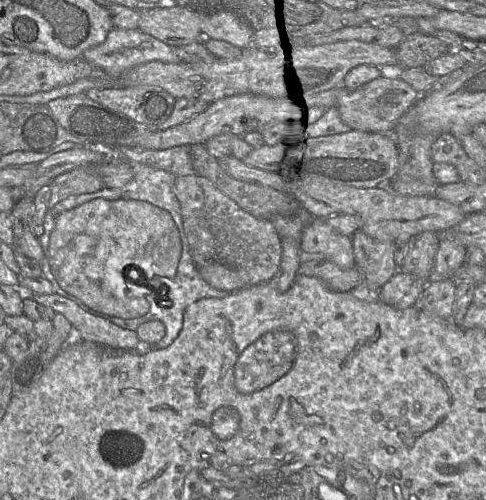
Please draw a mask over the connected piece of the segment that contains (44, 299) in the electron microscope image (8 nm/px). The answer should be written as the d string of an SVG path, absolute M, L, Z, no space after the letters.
M34 294L37 303L63 314L73 326L77 339L91 341L112 349L132 350L140 339L136 331L124 329L113 322L89 313L73 300L53 294Z

